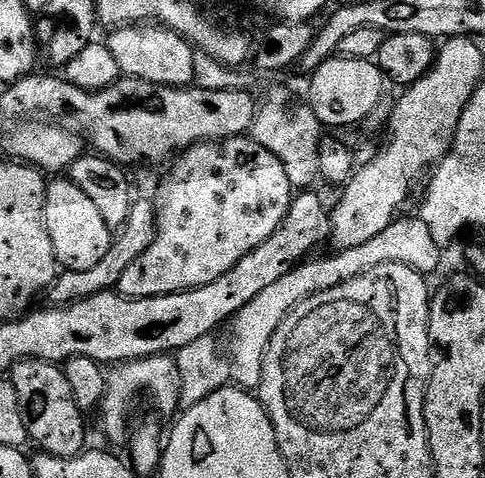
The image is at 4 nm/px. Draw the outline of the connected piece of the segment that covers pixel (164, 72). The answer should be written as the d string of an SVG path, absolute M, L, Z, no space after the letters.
M130 25L108 32L107 46L122 76L151 81L164 87L187 87L193 80L194 48L174 31L160 25Z

